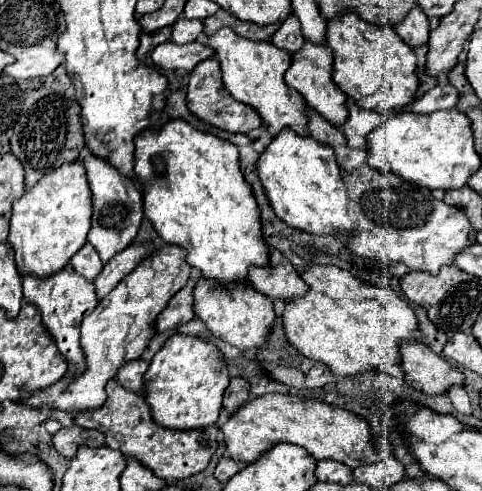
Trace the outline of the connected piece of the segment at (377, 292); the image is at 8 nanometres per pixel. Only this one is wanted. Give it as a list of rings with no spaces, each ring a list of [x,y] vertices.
[[[313,265],[303,273],[303,281],[309,285],[309,293],[297,299],[291,299],[285,303],[283,313],[283,327],[285,335],[291,341],[291,345],[305,357],[313,361],[321,361],[329,365],[329,369],[335,375],[355,377],[367,371],[375,371],[381,365],[401,365],[401,353],[399,343],[403,341],[417,341],[419,321],[415,311],[409,307],[409,303],[401,301],[397,293],[387,287],[375,287],[359,281],[349,271],[343,271],[333,265]]]

